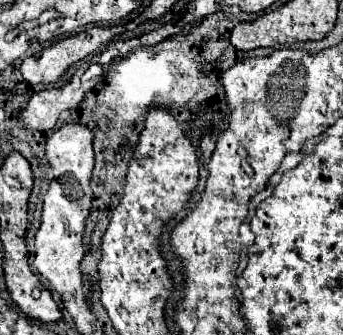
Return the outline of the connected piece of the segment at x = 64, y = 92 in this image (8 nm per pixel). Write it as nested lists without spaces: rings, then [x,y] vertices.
[[[77,70],[71,80],[61,86],[61,88],[49,88],[49,90],[41,90],[35,92],[27,104],[19,110],[19,120],[23,126],[33,128],[33,130],[41,130],[47,132],[57,124],[57,118],[63,110],[75,108],[85,92],[91,88],[91,80],[83,82],[81,80],[81,72]]]

